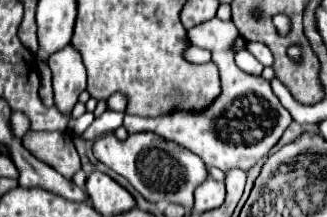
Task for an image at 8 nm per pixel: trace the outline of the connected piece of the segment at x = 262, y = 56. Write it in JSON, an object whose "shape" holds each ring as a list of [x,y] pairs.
{"shape":[[[247,41],[247,43],[245,43],[245,49],[247,49],[251,55],[255,55],[261,65],[273,65],[273,55],[271,55],[271,51],[269,51],[267,45],[257,43],[257,41]]]}

